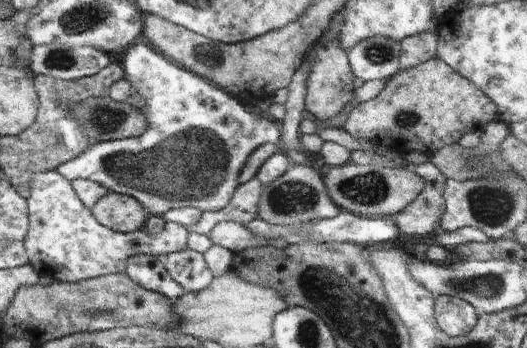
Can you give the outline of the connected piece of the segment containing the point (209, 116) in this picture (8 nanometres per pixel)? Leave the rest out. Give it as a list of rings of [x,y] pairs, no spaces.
[[[135,43],[121,54],[124,79],[141,96],[142,107],[137,108],[144,123],[144,131],[133,138],[122,138],[90,144],[90,147],[70,162],[57,167],[67,180],[82,178],[99,183],[109,192],[137,199],[150,216],[163,216],[170,210],[193,207],[203,212],[223,210],[240,185],[238,178],[250,156],[266,144],[279,144],[280,129],[268,114],[249,113],[241,99],[213,86],[199,75],[182,69],[171,59],[145,43]]]

